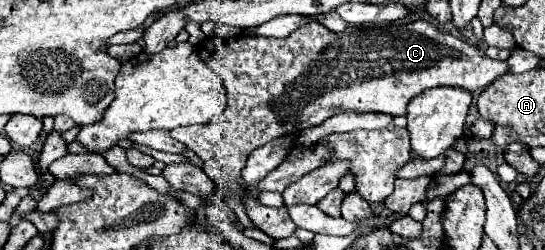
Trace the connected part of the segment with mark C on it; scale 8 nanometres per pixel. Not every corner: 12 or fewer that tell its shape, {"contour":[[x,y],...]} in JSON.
{"contour":[[424,20],[196,48],[228,106],[170,136],[236,202],[248,154],[348,110],[406,116],[508,62]]}

